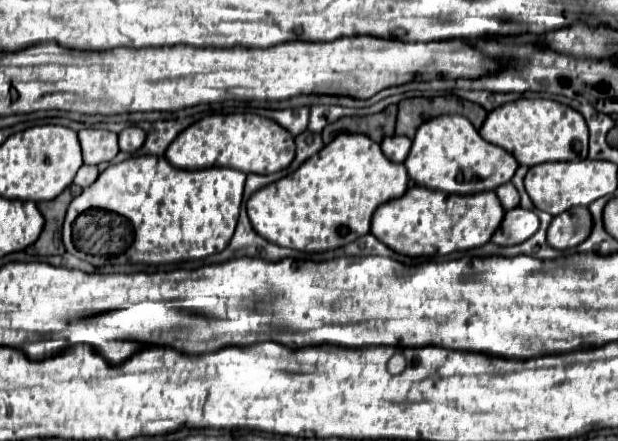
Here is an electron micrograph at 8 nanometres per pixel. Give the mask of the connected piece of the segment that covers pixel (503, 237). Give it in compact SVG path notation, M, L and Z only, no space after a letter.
M513 208L509 212L505 212L503 222L499 224L499 228L495 230L491 242L499 244L499 246L513 246L513 244L521 244L527 238L531 238L539 228L539 218L535 212L527 210L527 208Z

